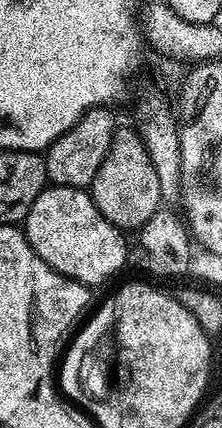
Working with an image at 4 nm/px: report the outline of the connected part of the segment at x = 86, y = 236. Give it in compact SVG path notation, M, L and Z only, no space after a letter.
M51 185L43 189L41 195L37 195L33 207L29 207L25 218L25 232L27 242L31 244L33 251L41 255L41 259L45 259L49 267L88 287L96 287L95 285L101 284L102 281L109 280L127 261L127 245L123 242L124 234L116 229L113 223L109 223L105 215L101 215L101 211L97 211L87 189L74 189L64 185Z

